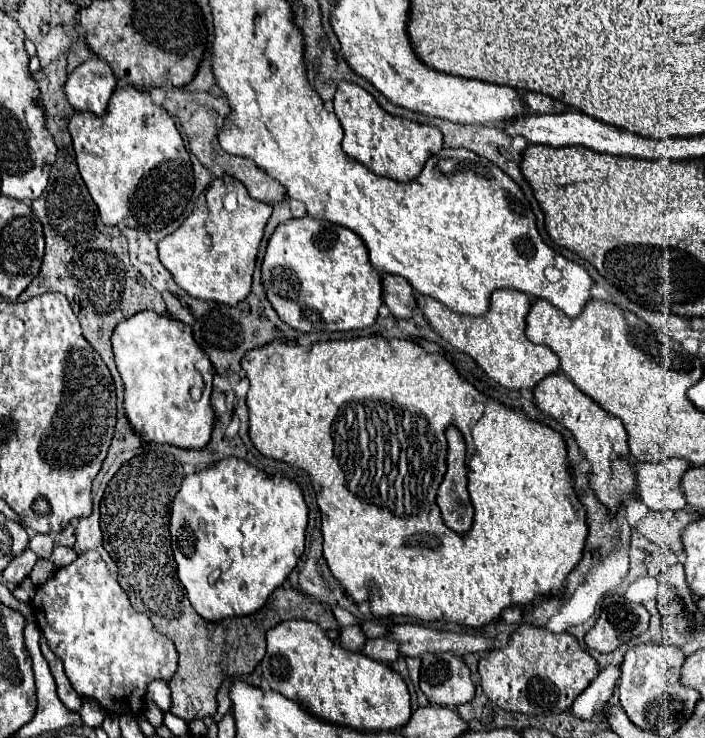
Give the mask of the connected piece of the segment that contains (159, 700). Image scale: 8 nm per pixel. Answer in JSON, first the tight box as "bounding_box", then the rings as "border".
{"bounding_box":[147,680,171,712],"border":[[[163,680],[149,682],[149,686],[147,686],[147,698],[153,700],[163,712],[167,712],[169,706],[171,706],[171,690],[169,690],[167,682],[163,682]]]}

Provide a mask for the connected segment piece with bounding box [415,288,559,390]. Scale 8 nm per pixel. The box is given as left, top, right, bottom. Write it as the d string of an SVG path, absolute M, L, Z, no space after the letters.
M501 288L491 294L489 310L481 316L459 316L451 312L445 304L431 296L415 294L417 306L423 312L423 316L429 320L429 326L453 348L469 354L485 372L489 378L499 382L501 386L509 390L521 390L521 388L533 388L539 380L543 380L547 374L553 374L559 370L559 358L557 354L541 344L533 344L525 336L525 316L529 312L531 300L527 294Z

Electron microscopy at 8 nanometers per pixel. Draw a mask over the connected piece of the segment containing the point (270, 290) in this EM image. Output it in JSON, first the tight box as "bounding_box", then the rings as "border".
{"bounding_box":[261,216,383,332],"border":[[[309,216],[291,218],[275,228],[261,264],[261,282],[277,316],[297,332],[345,332],[369,328],[375,324],[377,310],[383,304],[381,278],[369,262],[367,246],[363,244],[363,240],[349,228],[341,228],[339,224],[331,224],[327,220],[317,220]]]}

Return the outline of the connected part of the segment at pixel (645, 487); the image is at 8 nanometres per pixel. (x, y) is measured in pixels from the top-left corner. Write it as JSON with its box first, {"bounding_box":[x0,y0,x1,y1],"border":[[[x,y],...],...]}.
{"bounding_box":[635,458,689,510],"border":[[[679,458],[661,464],[635,462],[635,498],[651,510],[683,510],[687,502],[679,488],[679,480],[687,468],[689,462]]]}

